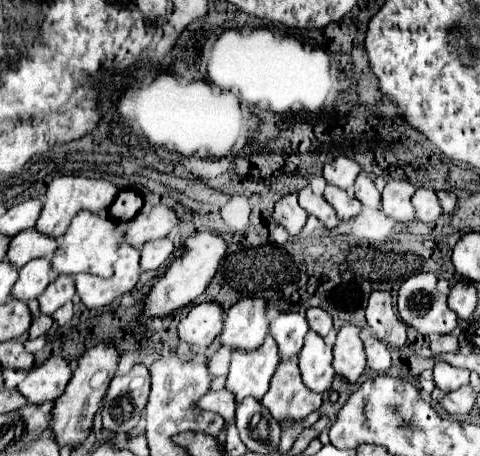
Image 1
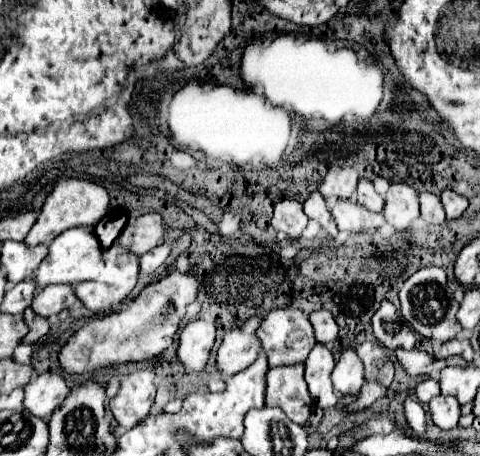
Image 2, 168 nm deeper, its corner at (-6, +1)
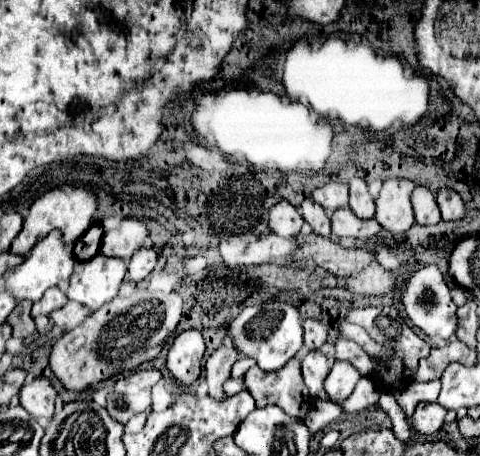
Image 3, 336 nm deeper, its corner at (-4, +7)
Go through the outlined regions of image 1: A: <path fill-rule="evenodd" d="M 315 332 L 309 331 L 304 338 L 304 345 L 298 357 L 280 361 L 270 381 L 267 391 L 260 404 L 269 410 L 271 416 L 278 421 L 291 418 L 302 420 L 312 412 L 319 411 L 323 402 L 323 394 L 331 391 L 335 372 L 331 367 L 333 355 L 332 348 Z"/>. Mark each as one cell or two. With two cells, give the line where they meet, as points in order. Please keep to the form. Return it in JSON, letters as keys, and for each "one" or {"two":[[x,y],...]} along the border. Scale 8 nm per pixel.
{"A":{"two":[[298,357],[297,367],[303,383],[311,391],[322,395]]}}

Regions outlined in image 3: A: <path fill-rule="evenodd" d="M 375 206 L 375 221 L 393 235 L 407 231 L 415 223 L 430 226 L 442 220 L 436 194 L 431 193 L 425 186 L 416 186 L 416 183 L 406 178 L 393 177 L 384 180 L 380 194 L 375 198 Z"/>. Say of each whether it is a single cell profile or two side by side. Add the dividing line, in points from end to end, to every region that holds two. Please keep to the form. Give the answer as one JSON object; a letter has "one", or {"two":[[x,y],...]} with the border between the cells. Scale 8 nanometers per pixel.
{"A":{"two":[[415,185],[411,194],[411,206],[415,222]]}}

